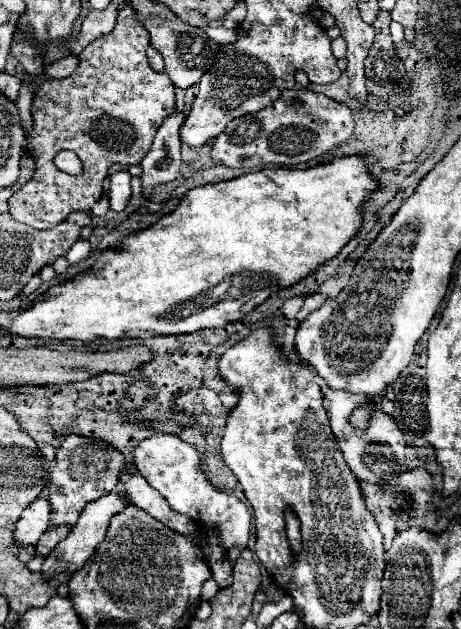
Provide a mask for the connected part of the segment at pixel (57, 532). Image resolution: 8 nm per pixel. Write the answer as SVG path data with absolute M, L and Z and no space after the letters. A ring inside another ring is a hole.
M50 525L50 529L46 529L46 533L40 537L38 541L38 555L48 555L68 533L70 533L70 525Z

